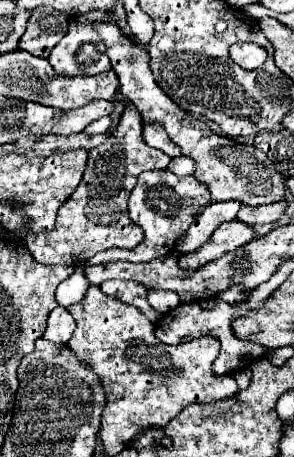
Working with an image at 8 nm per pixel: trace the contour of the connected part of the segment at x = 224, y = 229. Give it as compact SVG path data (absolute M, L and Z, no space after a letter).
M240 220L224 222L222 226L218 226L214 230L210 240L204 242L204 246L200 250L194 250L188 254L178 254L178 264L182 270L198 270L198 268L210 264L212 260L218 260L222 254L228 254L230 250L236 250L236 248L248 244L252 238L254 238L252 226L248 226Z

